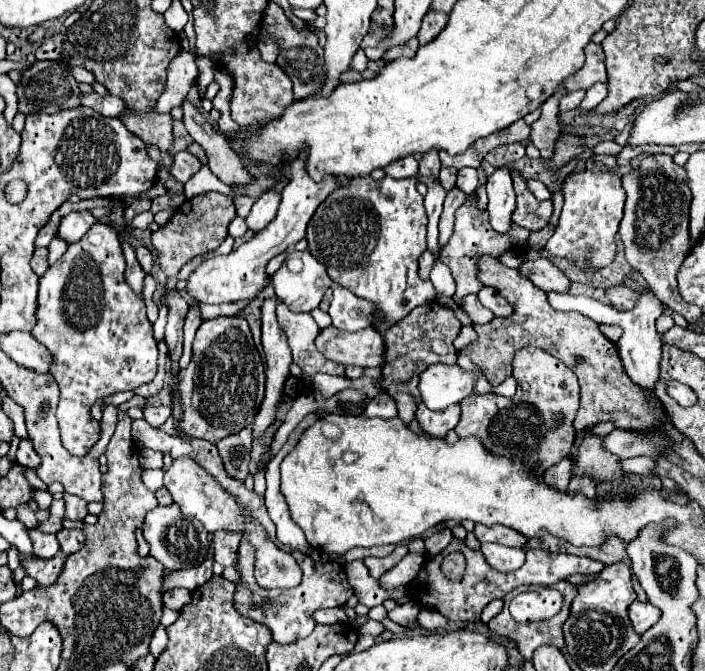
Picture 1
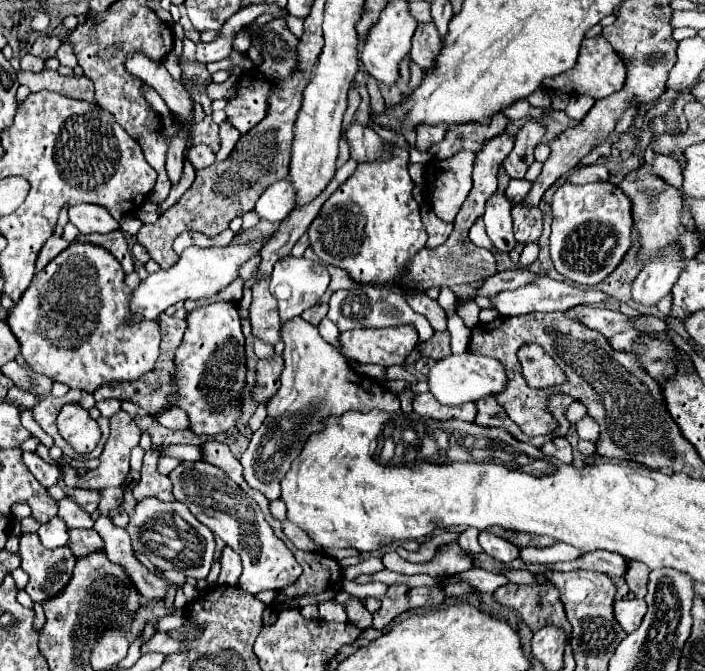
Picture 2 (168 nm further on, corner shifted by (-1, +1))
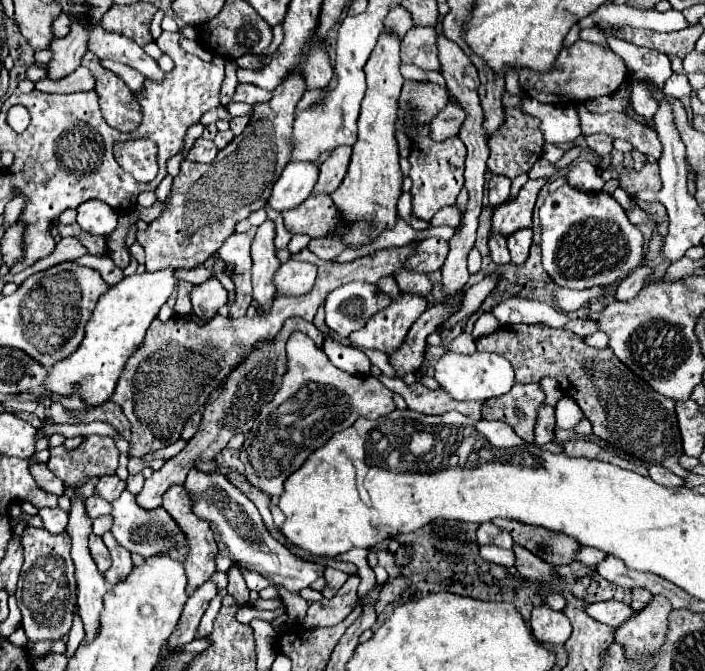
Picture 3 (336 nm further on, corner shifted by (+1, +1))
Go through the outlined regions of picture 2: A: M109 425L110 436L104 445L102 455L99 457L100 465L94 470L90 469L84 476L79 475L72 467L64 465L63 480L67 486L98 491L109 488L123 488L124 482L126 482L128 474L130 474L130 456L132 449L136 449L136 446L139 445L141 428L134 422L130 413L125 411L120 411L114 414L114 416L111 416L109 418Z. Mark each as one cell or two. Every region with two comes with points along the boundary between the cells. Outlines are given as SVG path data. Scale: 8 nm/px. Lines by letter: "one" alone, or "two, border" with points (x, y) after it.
A: one

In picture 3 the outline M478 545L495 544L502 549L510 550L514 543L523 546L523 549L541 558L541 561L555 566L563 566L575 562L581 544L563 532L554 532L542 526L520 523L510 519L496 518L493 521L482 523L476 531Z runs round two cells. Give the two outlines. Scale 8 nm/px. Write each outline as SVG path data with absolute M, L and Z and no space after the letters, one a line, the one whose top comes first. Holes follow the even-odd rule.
M510 519L493 520L499 528L508 531L513 542L541 558L541 561L555 566L575 562L581 544L563 532L554 532L542 526L520 523Z
M493 521L480 524L476 534L478 545L495 544L499 548L510 550L514 544L511 534Z

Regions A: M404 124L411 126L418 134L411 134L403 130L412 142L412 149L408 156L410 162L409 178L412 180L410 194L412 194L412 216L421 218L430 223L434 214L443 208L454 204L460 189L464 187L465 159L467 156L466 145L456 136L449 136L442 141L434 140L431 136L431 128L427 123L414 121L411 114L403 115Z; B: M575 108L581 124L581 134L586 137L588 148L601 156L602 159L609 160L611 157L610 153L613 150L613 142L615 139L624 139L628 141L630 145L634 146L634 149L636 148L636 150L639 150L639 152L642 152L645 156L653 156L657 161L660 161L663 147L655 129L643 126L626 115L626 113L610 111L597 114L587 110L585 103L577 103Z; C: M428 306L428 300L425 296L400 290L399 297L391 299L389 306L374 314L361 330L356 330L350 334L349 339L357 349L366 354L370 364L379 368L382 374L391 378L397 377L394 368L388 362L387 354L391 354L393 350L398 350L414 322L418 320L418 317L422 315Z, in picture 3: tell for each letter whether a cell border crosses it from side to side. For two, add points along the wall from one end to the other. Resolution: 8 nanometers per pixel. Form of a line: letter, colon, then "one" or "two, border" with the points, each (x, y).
A: one
B: two, border (585, 136), (597, 132), (605, 132), (614, 139)
C: two, border (356, 347), (358, 345), (366, 348), (372, 347), (380, 349), (386, 354)

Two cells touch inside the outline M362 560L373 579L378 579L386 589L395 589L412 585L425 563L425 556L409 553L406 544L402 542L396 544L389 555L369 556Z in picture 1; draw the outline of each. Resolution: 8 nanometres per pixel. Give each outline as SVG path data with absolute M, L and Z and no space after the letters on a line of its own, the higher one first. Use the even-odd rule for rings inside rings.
M404 542L396 544L394 546L394 551L391 551L389 555L383 557L369 556L365 557L363 563L365 567L369 570L369 575L373 579L378 579L383 576L384 573L387 573L390 569L399 564L399 561L408 552L408 548Z
M407 552L399 564L384 573L378 581L386 589L411 586L423 563L425 563L424 555Z

